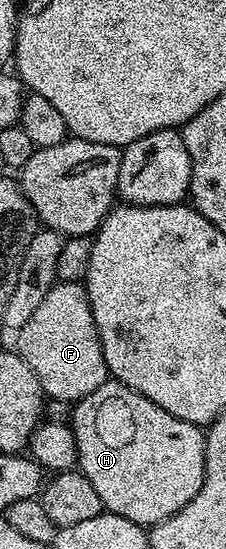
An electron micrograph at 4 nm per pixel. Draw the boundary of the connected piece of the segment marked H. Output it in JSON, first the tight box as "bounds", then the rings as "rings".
{"bounds":[72,379,206,526],"rings":[[[107,379],[106,383],[101,384],[92,394],[88,394],[82,400],[77,401],[73,405],[72,427],[76,434],[76,450],[78,451],[77,471],[82,472],[84,478],[88,478],[88,482],[92,482],[96,494],[100,494],[100,502],[105,511],[120,514],[120,518],[128,518],[128,522],[153,526],[172,518],[172,514],[176,514],[184,506],[188,506],[188,502],[192,502],[192,498],[196,498],[196,494],[200,494],[200,486],[204,482],[204,470],[206,469],[205,431],[199,425],[184,422],[180,418],[168,414],[168,410],[160,410],[160,406],[156,406],[156,402],[148,402],[148,398],[144,398],[144,394],[124,386],[119,380]]]}

